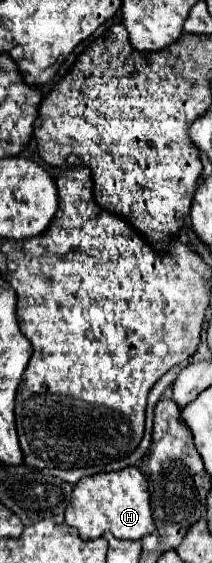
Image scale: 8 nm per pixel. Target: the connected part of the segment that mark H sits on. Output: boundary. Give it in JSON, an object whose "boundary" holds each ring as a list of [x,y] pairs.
{"boundary":[[[125,467],[121,471],[83,477],[73,487],[71,501],[65,509],[65,523],[75,527],[81,539],[97,539],[105,531],[111,531],[117,539],[143,539],[155,531],[145,475],[139,467]]]}

